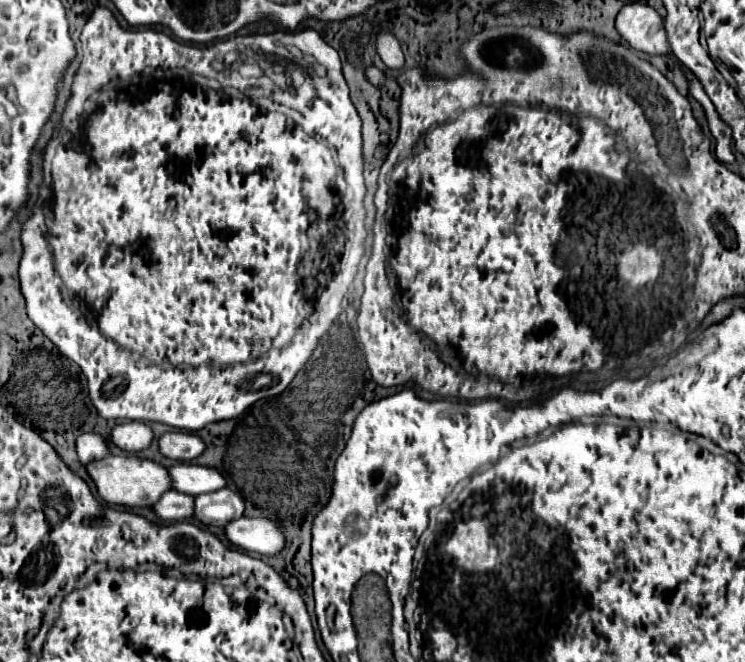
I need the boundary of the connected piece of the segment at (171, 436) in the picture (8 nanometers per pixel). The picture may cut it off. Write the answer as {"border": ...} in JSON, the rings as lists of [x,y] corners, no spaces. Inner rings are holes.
{"border":[[[165,433],[159,439],[161,453],[169,459],[179,459],[179,461],[193,461],[193,457],[199,457],[205,451],[205,443],[199,435],[195,433]]]}

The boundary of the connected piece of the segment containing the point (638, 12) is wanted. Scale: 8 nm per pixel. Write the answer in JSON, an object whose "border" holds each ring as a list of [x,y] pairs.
{"border":[[[629,3],[617,15],[619,35],[639,53],[675,57],[667,33],[663,33],[661,15],[647,3]]]}

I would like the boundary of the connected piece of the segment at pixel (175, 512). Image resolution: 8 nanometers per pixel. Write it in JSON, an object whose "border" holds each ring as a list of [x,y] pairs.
{"border":[[[171,491],[171,493],[165,493],[165,497],[161,497],[161,501],[157,501],[153,511],[157,513],[159,519],[181,521],[181,519],[191,519],[195,515],[193,505],[195,505],[193,495]]]}

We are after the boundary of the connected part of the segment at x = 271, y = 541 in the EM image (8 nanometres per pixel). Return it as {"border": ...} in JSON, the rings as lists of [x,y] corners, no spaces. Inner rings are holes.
{"border":[[[241,517],[225,527],[225,535],[233,545],[261,555],[279,555],[287,545],[283,527],[275,519]]]}

